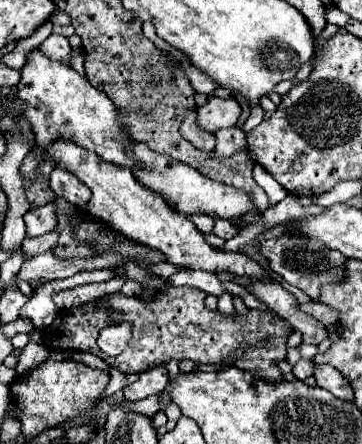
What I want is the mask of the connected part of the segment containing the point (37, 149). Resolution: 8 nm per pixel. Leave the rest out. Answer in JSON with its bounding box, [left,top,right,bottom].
[17,49,139,173]

